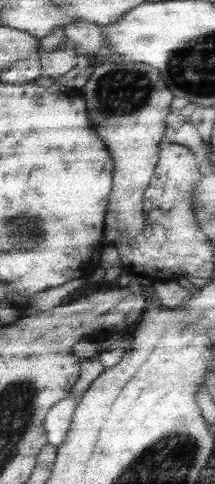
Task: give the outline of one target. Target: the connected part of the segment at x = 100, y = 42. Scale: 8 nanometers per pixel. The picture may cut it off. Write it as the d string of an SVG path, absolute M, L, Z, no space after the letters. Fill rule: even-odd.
M73 21L65 25L69 43L79 55L95 55L101 47L107 45L107 35L103 27L89 21Z

